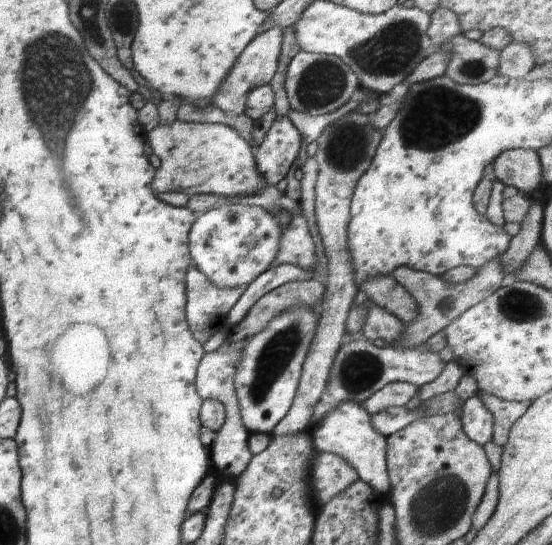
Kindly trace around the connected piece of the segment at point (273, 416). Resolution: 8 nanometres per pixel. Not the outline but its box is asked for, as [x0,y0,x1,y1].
[234,307,318,434]

